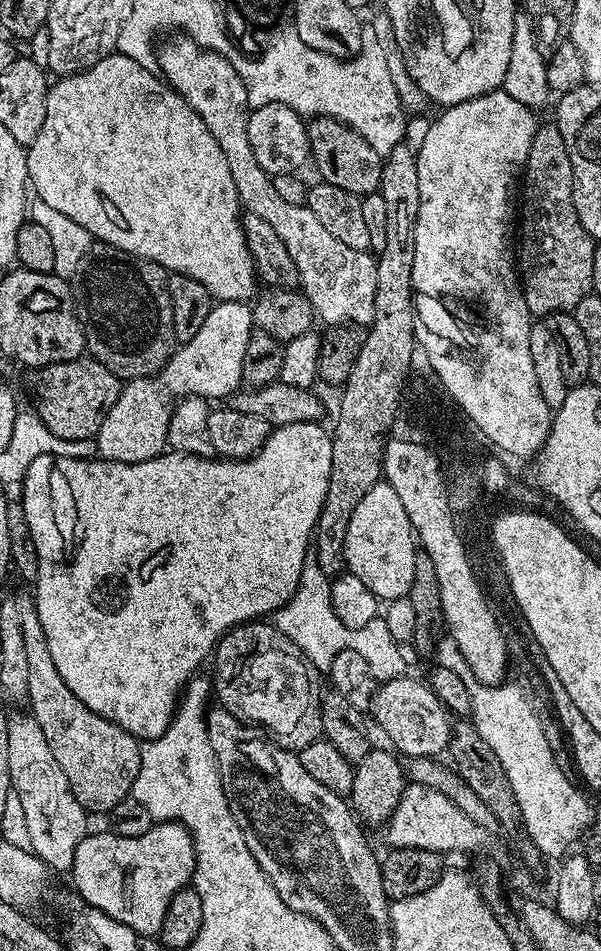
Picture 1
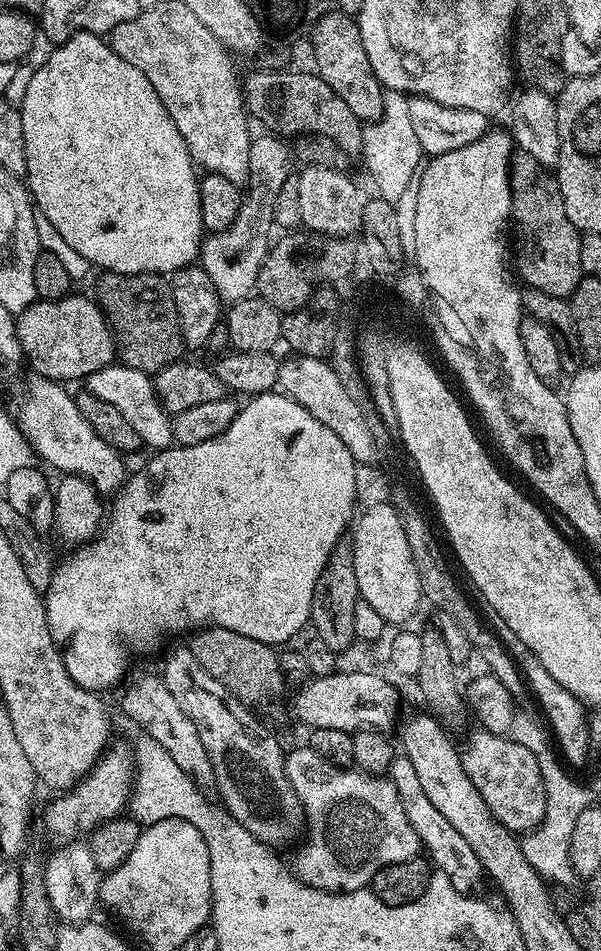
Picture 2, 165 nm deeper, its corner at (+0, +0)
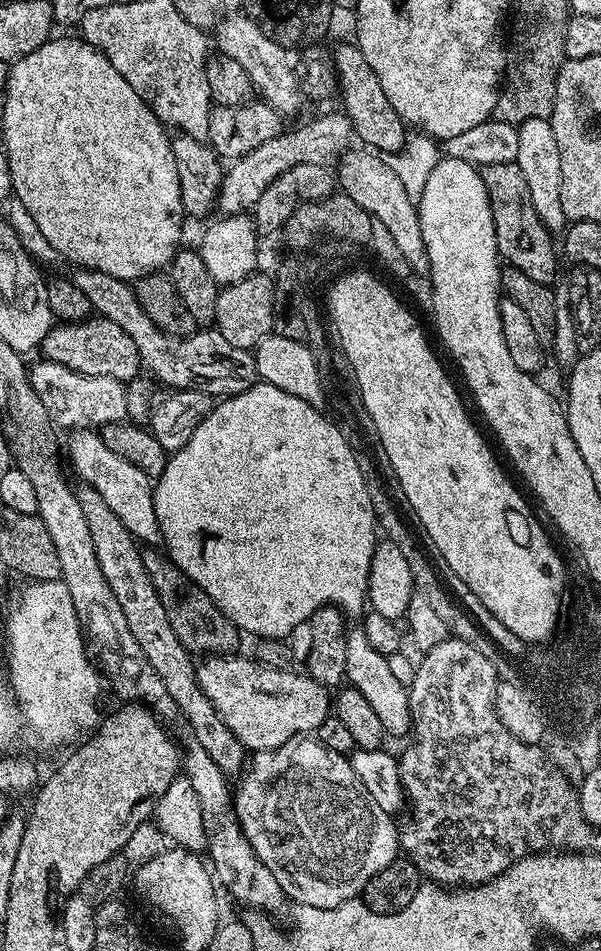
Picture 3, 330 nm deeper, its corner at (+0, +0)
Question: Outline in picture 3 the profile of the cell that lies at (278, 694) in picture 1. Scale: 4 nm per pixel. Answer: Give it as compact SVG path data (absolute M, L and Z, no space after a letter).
M148 550L143 553L144 565L154 582L156 596L162 602L162 610L166 610L166 618L170 618L170 630L178 634L178 642L190 654L204 652L208 656L227 656L237 651L240 642L240 632L236 625L231 624L221 612L216 609L214 602L192 580L187 580L184 574L176 569L175 564L167 555Z

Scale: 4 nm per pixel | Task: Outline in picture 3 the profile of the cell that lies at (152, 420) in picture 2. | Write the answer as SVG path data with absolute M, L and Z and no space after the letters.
M41 359L40 364L32 364L30 375L32 377L32 387L36 389L38 398L42 406L46 406L46 414L49 421L57 429L68 428L67 430L99 430L106 424L113 424L127 417L127 394L125 385L119 380L109 376L87 376L78 374L61 364L55 364L52 360Z

